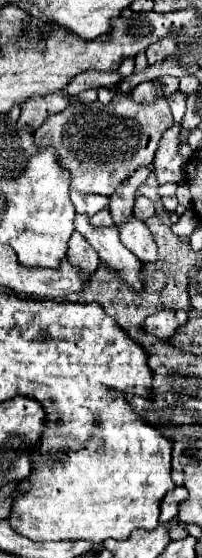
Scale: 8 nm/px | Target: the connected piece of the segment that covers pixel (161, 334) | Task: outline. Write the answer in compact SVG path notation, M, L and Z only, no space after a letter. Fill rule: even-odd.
M156 312L156 314L148 316L148 318L140 324L140 328L142 328L144 332L154 334L154 336L160 338L160 340L170 338L170 336L176 332L176 326L178 326L178 322L176 322L176 314L174 314L174 312Z

